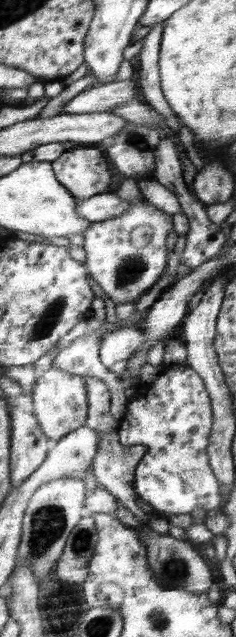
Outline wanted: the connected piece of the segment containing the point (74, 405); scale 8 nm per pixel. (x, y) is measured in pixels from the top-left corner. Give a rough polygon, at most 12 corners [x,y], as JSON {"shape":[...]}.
{"shape":[[53,365],[33,386],[52,444],[89,418],[86,377]]}

